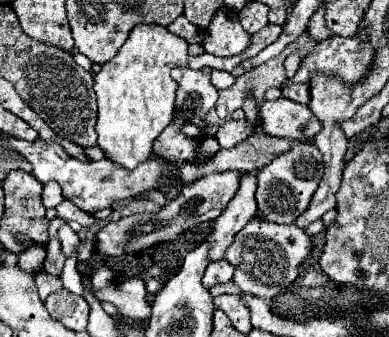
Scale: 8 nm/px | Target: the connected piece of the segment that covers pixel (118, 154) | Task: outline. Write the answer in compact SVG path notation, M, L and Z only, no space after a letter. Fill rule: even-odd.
M268 24L251 36L250 46L240 55L216 57L216 55L190 55L188 41L170 33L164 25L136 25L130 31L130 37L120 47L114 59L100 67L100 73L94 77L94 91L98 97L98 147L114 163L134 169L140 161L152 155L154 139L168 127L174 117L174 93L176 83L170 77L174 67L212 67L222 71L232 71L242 61L257 55L262 49L278 39L282 26Z

